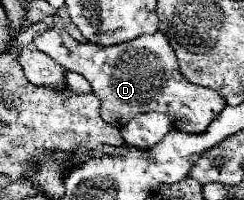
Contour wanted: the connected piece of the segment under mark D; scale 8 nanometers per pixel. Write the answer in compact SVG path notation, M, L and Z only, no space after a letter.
M46 28L44 32L34 36L34 46L38 50L42 50L44 54L48 54L50 58L54 58L62 68L82 74L90 82L92 92L100 98L100 116L102 116L102 120L106 120L108 124L118 126L118 128L126 126L126 122L130 122L140 112L156 110L156 112L166 114L172 120L172 126L176 130L200 134L200 132L204 132L208 128L208 124L216 118L216 114L222 112L222 108L226 106L226 102L222 102L222 96L216 90L196 86L196 84L188 82L178 72L176 54L174 54L168 38L162 32L156 32L152 36L138 36L138 38L130 40L130 42L126 42L126 44L94 46L92 42L74 40L64 28Z

